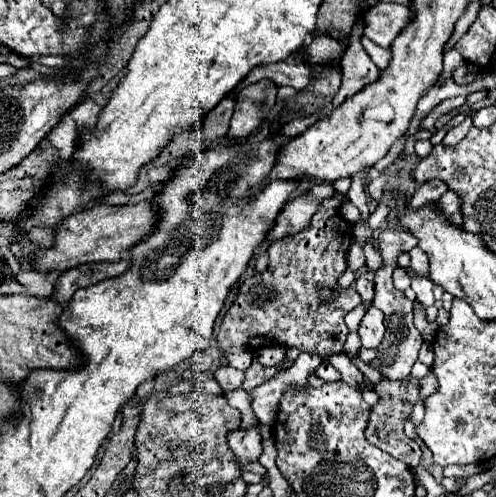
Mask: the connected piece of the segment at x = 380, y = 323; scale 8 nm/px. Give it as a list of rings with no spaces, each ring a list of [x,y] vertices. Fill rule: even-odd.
[[[369,307],[367,313],[361,319],[359,335],[363,347],[377,347],[381,343],[381,337],[385,335],[385,315],[377,307]]]

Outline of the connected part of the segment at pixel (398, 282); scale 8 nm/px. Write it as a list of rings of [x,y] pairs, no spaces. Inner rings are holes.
[[[397,267],[397,269],[393,271],[393,283],[395,283],[395,287],[397,287],[399,291],[407,291],[409,285],[411,285],[411,281],[409,281],[409,277],[407,277],[407,271],[401,269],[401,267]]]

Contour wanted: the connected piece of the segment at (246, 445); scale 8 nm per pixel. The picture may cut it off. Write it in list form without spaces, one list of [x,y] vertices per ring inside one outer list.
[[[253,425],[251,429],[231,429],[227,435],[229,447],[233,449],[233,453],[237,453],[237,459],[241,461],[241,465],[247,465],[251,461],[257,461],[263,447],[261,447],[261,433],[259,433],[259,425]]]

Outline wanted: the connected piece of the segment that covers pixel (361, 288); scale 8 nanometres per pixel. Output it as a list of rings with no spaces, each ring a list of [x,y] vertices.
[[[365,271],[357,277],[355,281],[355,289],[357,293],[363,297],[363,303],[371,303],[373,301],[373,273],[371,271]]]

